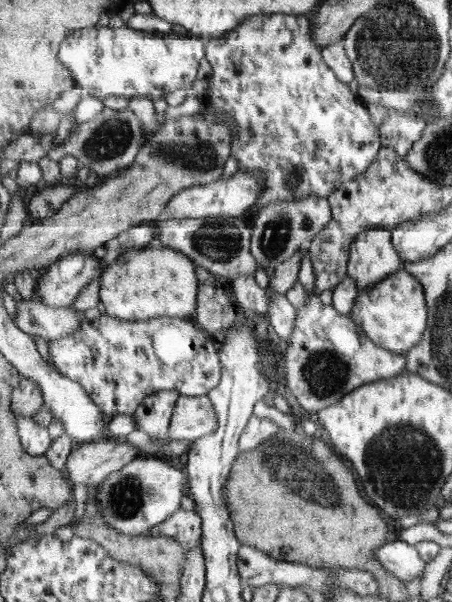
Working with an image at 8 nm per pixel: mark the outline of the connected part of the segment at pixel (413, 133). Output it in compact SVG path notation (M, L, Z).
M389 108L389 115L383 123L383 127L379 127L379 137L381 137L381 146L395 149L395 153L399 158L403 159L411 148L414 141L419 139L421 131L427 124L427 120L422 117L421 122L417 122L416 118L408 122L403 117L401 109L396 110Z

